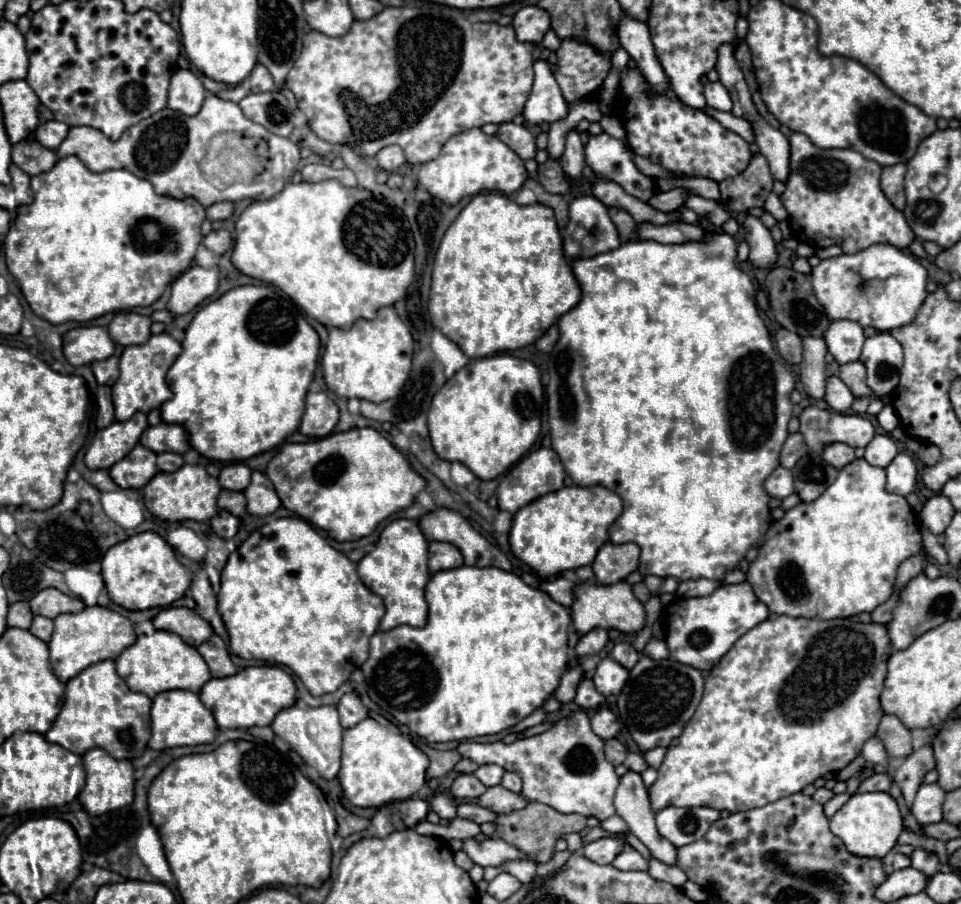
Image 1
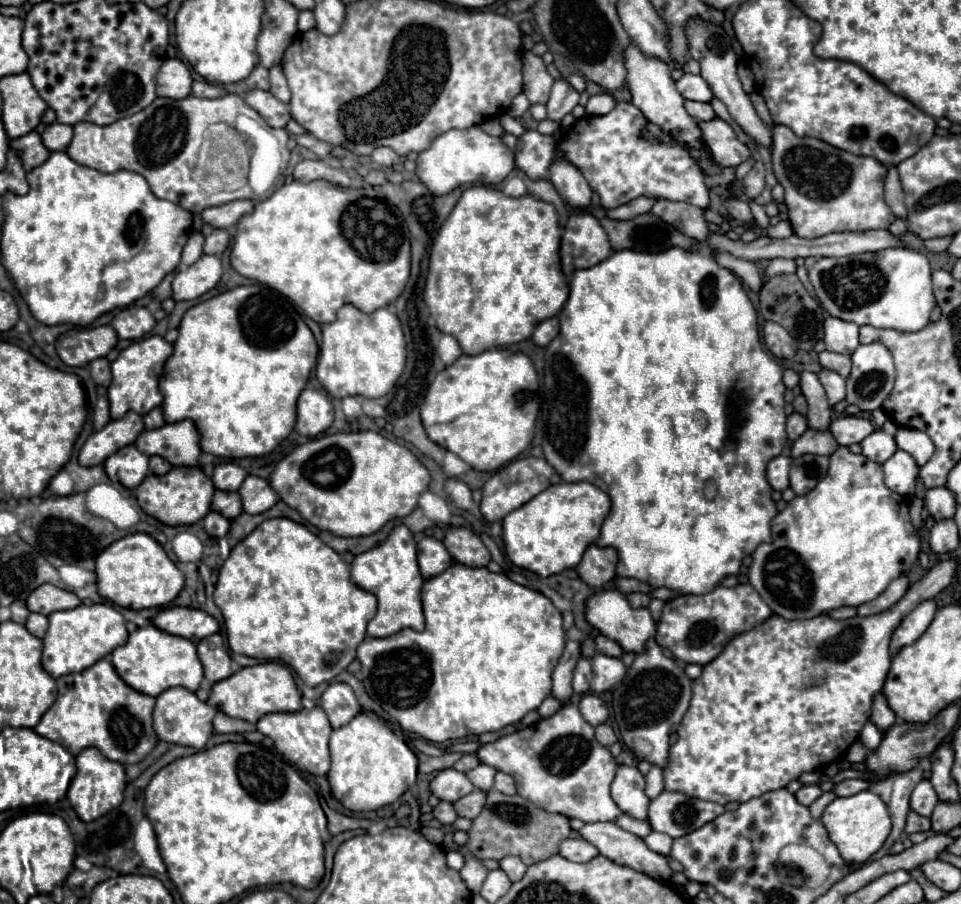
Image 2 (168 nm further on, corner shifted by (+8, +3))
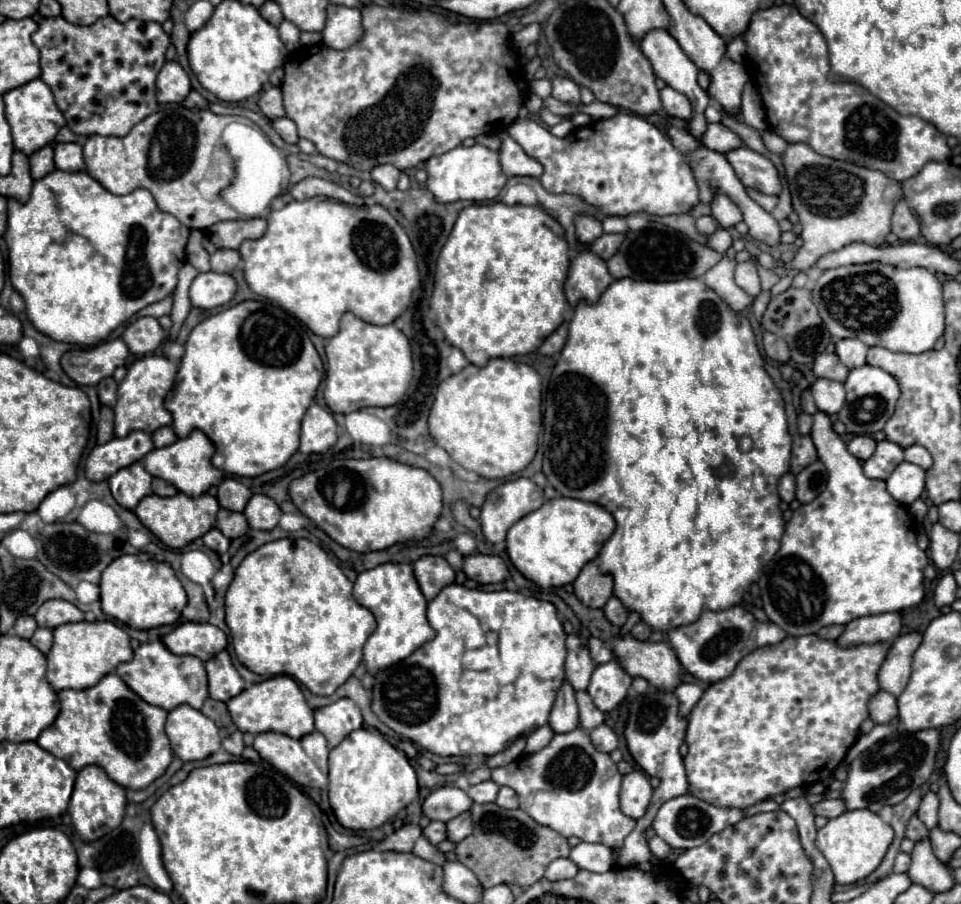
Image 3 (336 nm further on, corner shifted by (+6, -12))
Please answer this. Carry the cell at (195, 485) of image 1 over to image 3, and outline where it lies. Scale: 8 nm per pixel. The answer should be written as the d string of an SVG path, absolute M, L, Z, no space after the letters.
M177 493L173 497L159 497L159 495L147 495L141 499L141 503L135 509L135 515L141 519L141 523L167 547L181 549L187 543L191 543L197 537L203 537L215 523L215 515L219 511L219 503L209 493L199 497L189 497L185 493Z

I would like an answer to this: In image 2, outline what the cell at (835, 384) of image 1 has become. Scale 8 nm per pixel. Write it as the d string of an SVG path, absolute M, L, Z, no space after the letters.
M825 368L817 376L825 388L825 394L827 394L827 400L831 406L835 406L837 402L841 402L845 398L845 378L843 376L839 376L837 372L825 370Z

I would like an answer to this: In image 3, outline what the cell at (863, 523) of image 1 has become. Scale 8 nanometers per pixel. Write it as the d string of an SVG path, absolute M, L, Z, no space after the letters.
M817 411L813 415L811 439L817 447L819 461L829 473L827 489L813 503L803 505L793 513L793 519L781 539L781 549L775 559L763 567L763 575L759 579L763 611L769 621L793 637L817 633L827 625L847 625L849 621L865 615L915 607L923 599L923 569L929 565L925 551L917 547L915 523L909 509L899 505L887 493L885 481L865 477L859 461L849 455L845 441L833 431L827 413Z

